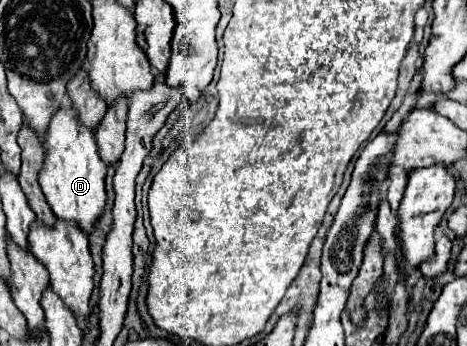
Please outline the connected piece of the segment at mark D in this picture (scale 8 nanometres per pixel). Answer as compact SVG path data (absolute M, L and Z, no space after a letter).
M63 105L49 123L43 147L45 147L45 165L39 173L39 183L47 197L49 207L53 209L57 219L71 221L77 227L81 227L81 231L91 235L107 205L107 191L105 191L107 167L99 159L93 133L77 121L75 111L71 107Z

